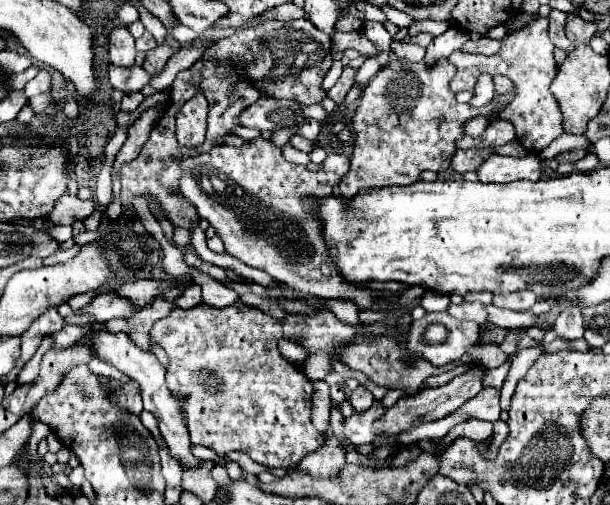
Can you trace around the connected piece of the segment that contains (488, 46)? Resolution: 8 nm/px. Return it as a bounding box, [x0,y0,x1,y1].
[462,38,500,56]

